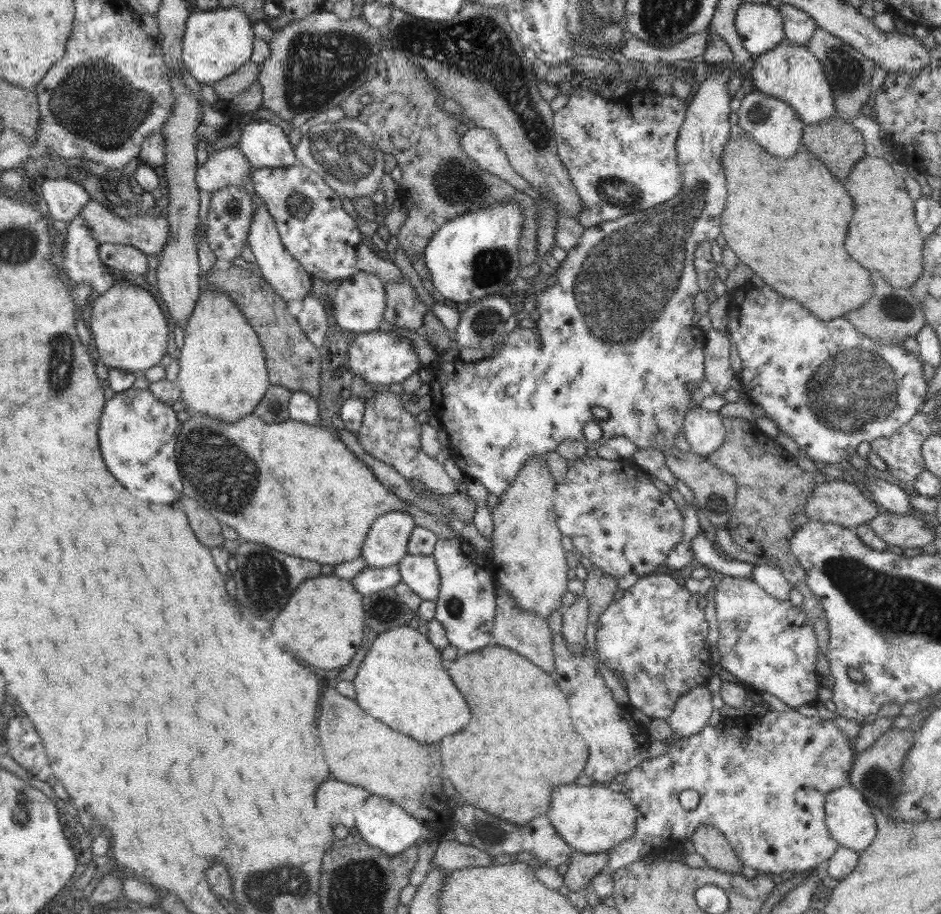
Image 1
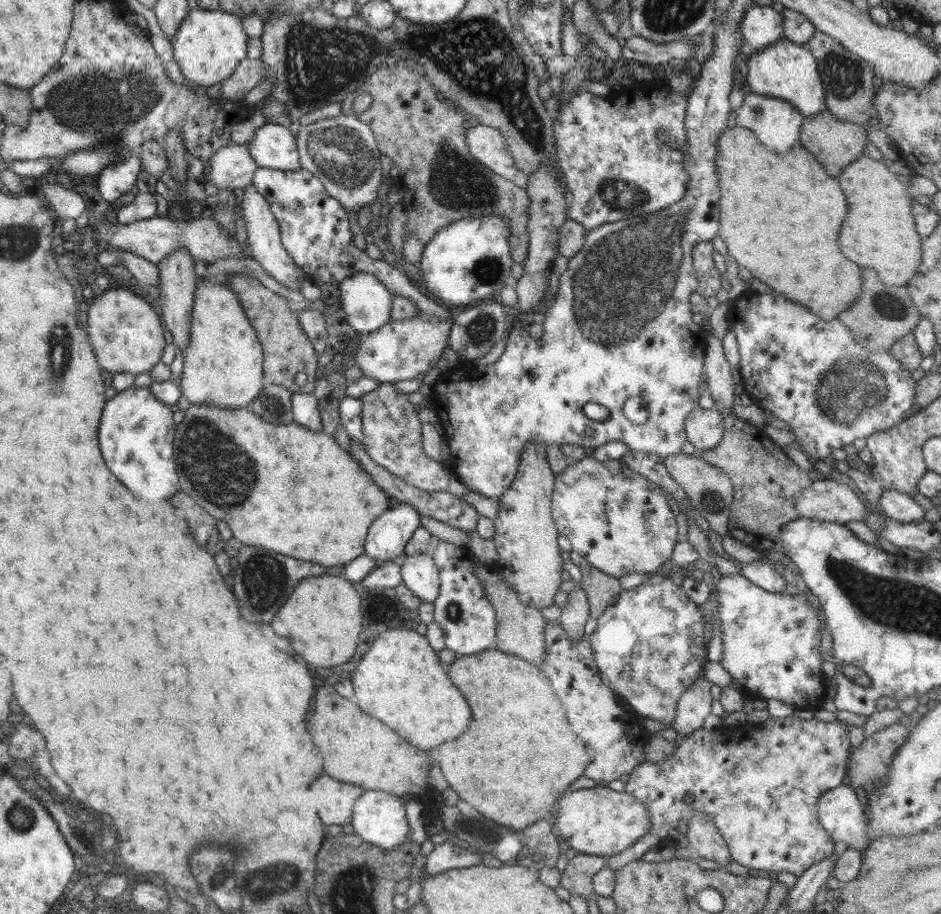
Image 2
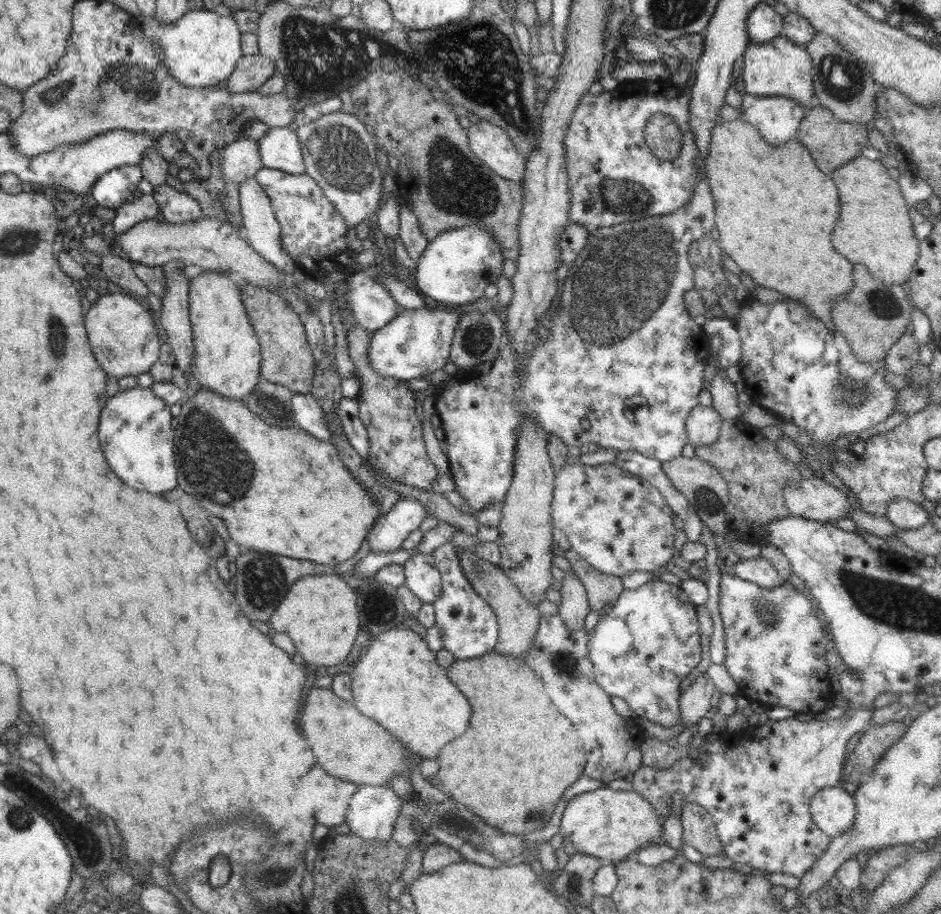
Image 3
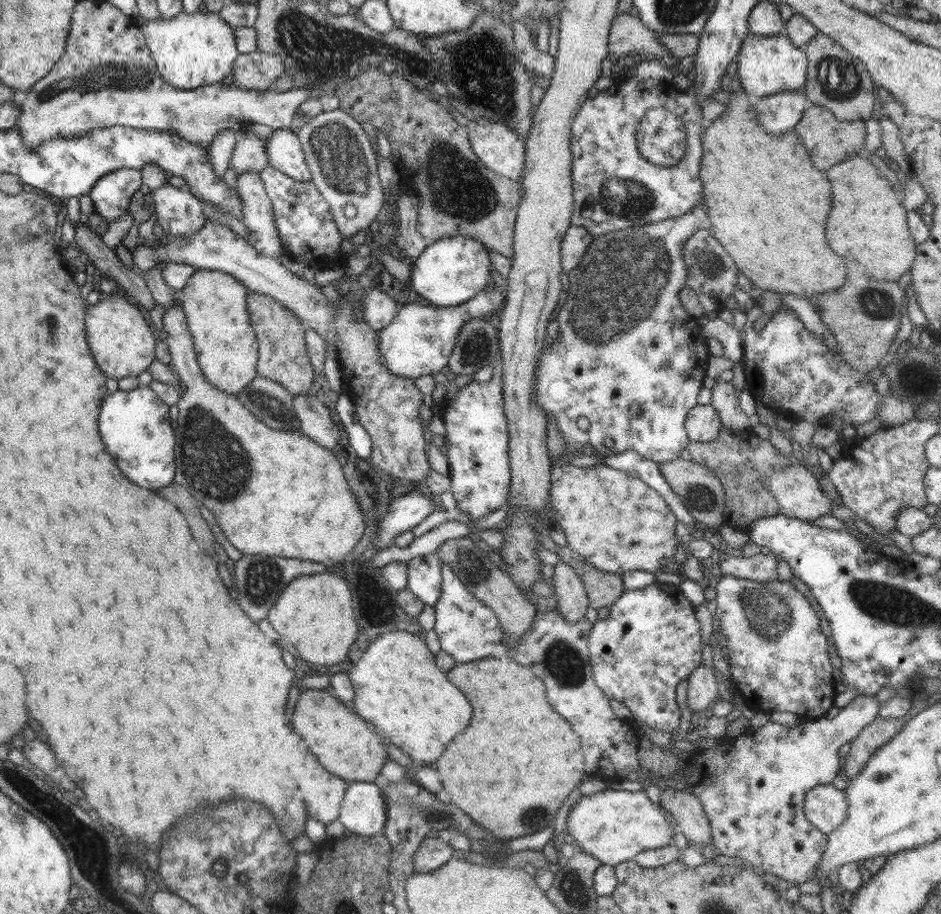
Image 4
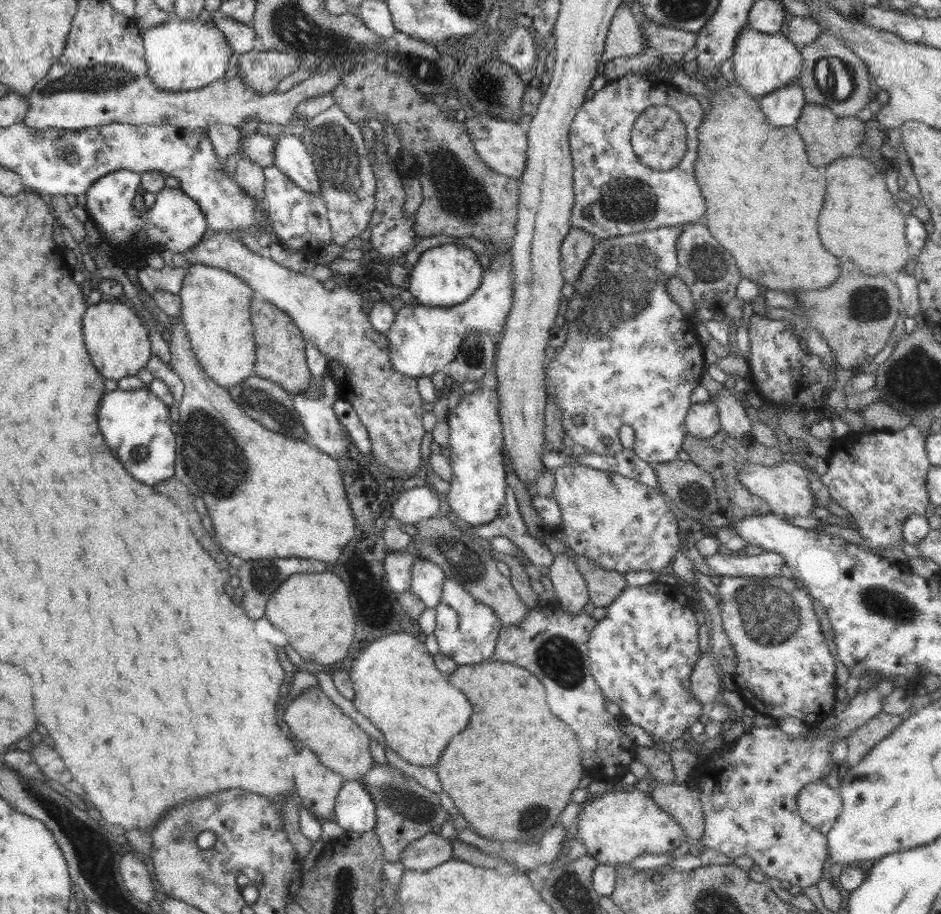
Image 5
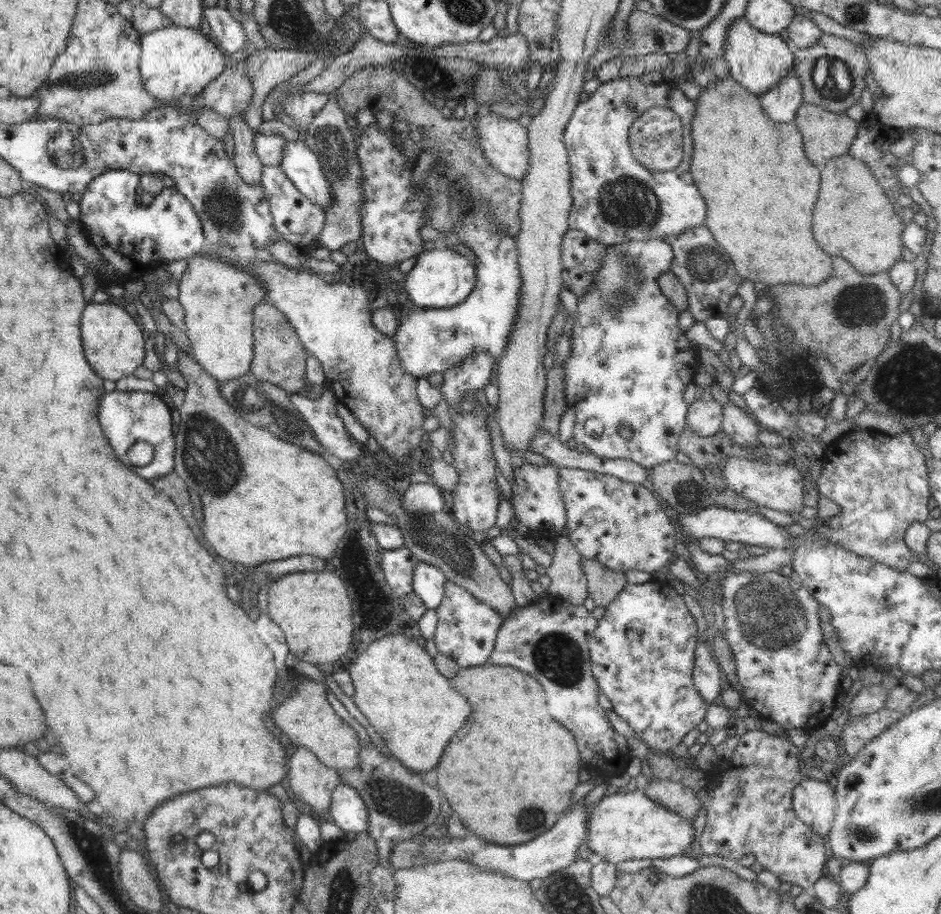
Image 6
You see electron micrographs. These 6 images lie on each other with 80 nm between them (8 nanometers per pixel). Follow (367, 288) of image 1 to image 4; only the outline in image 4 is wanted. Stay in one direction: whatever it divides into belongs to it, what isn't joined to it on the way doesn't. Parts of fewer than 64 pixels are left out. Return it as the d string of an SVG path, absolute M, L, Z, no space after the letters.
M380 287L370 289L370 293L366 293L362 298L363 321L377 332L388 326L400 309L398 302Z

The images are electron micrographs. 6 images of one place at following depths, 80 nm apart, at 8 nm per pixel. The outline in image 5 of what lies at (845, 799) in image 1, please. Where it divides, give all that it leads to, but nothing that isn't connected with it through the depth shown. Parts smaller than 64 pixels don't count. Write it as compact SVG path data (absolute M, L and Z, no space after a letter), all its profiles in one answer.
M813 782L801 788L797 809L802 820L827 835L841 813L842 799L826 782Z

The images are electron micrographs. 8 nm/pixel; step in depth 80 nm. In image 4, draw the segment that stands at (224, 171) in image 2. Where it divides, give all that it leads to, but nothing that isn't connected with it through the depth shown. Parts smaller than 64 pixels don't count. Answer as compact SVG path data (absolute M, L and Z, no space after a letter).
M251 133L240 135L231 158L231 167L234 168L236 176L248 171L259 174L269 165L265 143L265 140Z

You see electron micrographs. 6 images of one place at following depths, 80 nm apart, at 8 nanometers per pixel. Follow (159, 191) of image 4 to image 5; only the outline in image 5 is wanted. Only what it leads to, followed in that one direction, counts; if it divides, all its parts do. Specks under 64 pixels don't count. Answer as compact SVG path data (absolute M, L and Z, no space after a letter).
M122 168L98 178L85 192L85 211L89 216L88 219L95 222L100 234L102 234L101 240L107 240L111 242L111 246L115 246L116 254L127 256L138 268L139 256L151 252L147 250L142 238L147 238L155 244L154 251L160 251L160 246L165 246L167 250L172 250L178 255L185 254L187 250L203 239L208 229L207 220L200 205L186 195L180 187L169 188L165 186L156 194L154 206L145 213L139 213L134 209L132 200L134 200L136 190L140 186L140 174Z

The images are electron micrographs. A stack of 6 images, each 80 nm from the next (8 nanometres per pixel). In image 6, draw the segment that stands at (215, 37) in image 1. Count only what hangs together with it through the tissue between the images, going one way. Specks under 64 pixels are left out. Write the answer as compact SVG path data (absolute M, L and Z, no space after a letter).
M171 23L141 36L140 76L150 96L168 104L181 97L194 96L206 88L226 68L228 54L218 42L210 40L198 28Z

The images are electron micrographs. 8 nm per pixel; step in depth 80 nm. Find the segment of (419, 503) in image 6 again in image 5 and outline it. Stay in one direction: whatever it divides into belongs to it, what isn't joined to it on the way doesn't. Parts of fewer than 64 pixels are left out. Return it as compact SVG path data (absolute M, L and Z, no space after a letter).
M416 486L402 491L391 509L395 523L416 526L440 514L440 501L430 486Z

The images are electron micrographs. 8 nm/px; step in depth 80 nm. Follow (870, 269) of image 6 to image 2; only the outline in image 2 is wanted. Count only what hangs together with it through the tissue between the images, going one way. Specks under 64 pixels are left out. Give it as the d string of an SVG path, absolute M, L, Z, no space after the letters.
M864 154L843 168L838 182L848 200L848 216L838 240L842 254L858 266L874 268L884 284L906 287L921 260L922 238L915 229L912 198L905 185L882 160Z

